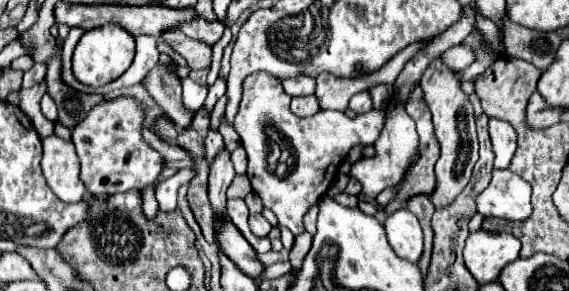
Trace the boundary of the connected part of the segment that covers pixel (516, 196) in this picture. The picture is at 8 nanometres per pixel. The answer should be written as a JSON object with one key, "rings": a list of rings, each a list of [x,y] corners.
{"rings":[[[494,170],[488,188],[476,200],[482,216],[526,220],[532,214],[530,184],[510,170]]]}

